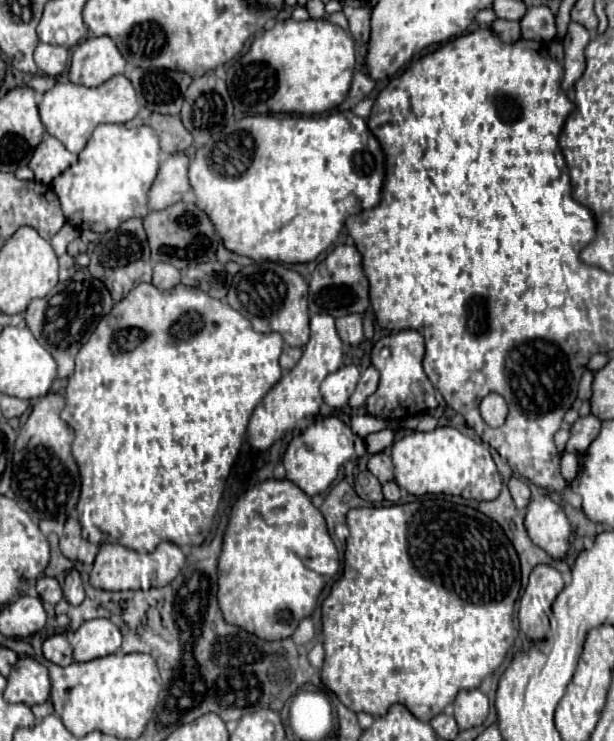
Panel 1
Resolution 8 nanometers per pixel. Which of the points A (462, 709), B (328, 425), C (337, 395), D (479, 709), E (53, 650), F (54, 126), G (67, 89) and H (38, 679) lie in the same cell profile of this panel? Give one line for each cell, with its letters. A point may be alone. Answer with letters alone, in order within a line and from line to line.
A D
B
C
E
F G
H

